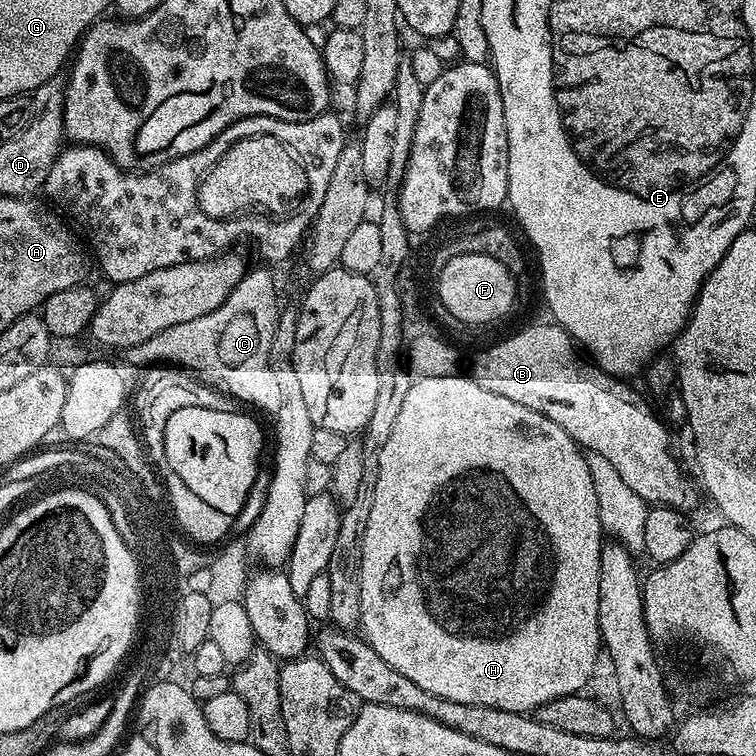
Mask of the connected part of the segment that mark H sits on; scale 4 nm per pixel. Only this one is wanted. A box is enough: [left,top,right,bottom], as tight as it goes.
[359,374,602,714]

